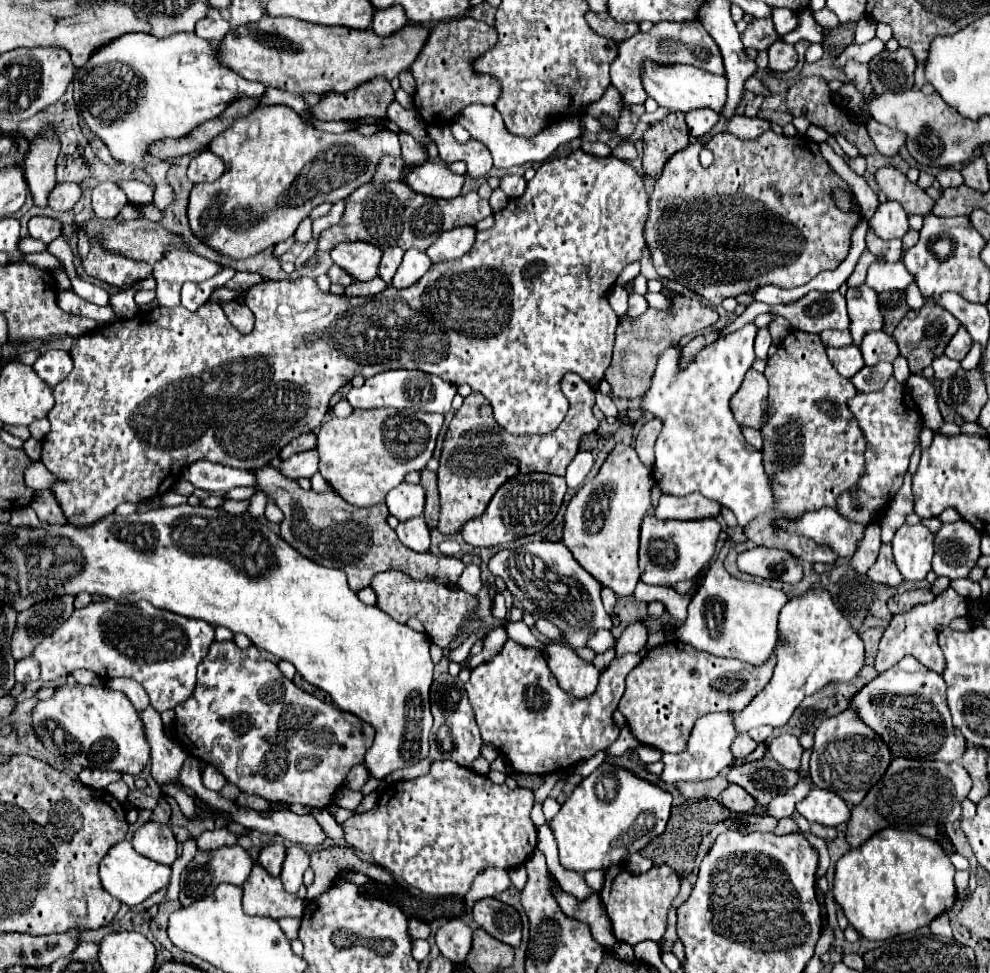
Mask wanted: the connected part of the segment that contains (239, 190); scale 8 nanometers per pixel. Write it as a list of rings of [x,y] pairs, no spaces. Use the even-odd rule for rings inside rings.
[[[257,106],[247,116],[237,118],[225,132],[209,142],[209,150],[223,158],[225,174],[211,184],[197,184],[189,200],[189,224],[193,232],[211,248],[231,258],[247,258],[291,238],[311,210],[323,202],[345,200],[353,190],[371,182],[381,156],[401,156],[399,138],[391,130],[361,136],[357,130],[327,134],[311,124],[289,106]]]

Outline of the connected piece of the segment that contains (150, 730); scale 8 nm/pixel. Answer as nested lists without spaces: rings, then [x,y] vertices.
[[[149,706],[139,716],[145,722],[147,740],[151,744],[151,776],[155,778],[155,782],[159,786],[165,786],[165,784],[179,784],[181,786],[179,772],[181,772],[181,766],[183,766],[187,754],[183,752],[183,748],[179,744],[171,742],[165,736],[161,716],[157,710],[153,710]]]

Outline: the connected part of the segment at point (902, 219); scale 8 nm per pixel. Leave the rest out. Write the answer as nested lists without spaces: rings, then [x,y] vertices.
[[[885,202],[879,204],[871,220],[867,220],[869,228],[883,240],[893,240],[893,238],[903,238],[905,232],[909,230],[907,214],[897,202]]]

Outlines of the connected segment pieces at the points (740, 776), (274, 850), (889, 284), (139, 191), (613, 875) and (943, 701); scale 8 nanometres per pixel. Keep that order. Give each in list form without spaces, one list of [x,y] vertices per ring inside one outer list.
[[[765,754],[757,762],[749,762],[743,766],[733,766],[727,774],[727,780],[745,788],[759,806],[767,806],[773,796],[787,792],[797,784],[797,772],[781,768],[769,754]]]
[[[271,844],[271,846],[261,850],[259,862],[263,864],[263,868],[271,876],[279,876],[281,868],[283,868],[283,862],[285,862],[285,852],[287,852],[287,848],[283,844]]]
[[[873,262],[867,272],[867,286],[871,286],[875,292],[889,292],[889,290],[905,290],[909,284],[913,284],[913,276],[905,268],[905,264],[899,262]]]
[[[121,180],[119,186],[127,194],[127,200],[131,204],[149,204],[153,200],[153,188],[139,180]]]
[[[619,864],[615,868],[611,866],[605,874],[601,902],[607,910],[617,941],[634,946],[643,940],[655,940],[661,946],[667,928],[667,912],[679,894],[679,886],[679,876],[669,866],[657,866],[645,874],[631,874],[625,866]]]
[[[905,656],[897,666],[891,670],[879,674],[875,680],[871,680],[851,702],[851,706],[859,712],[861,720],[873,728],[885,744],[889,744],[891,754],[905,756],[905,758],[915,758],[915,760],[943,760],[943,762],[957,762],[961,760],[965,752],[965,738],[961,736],[961,730],[953,726],[951,714],[947,708],[947,684],[943,676],[937,672],[925,668],[919,664],[913,656]]]

